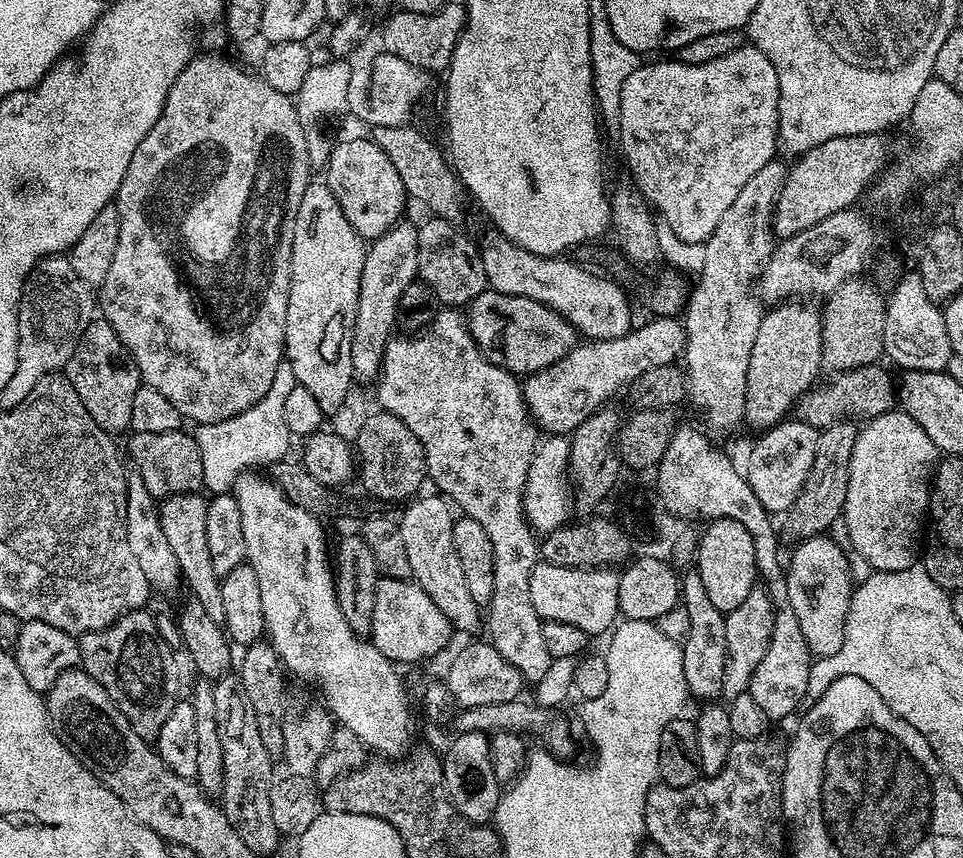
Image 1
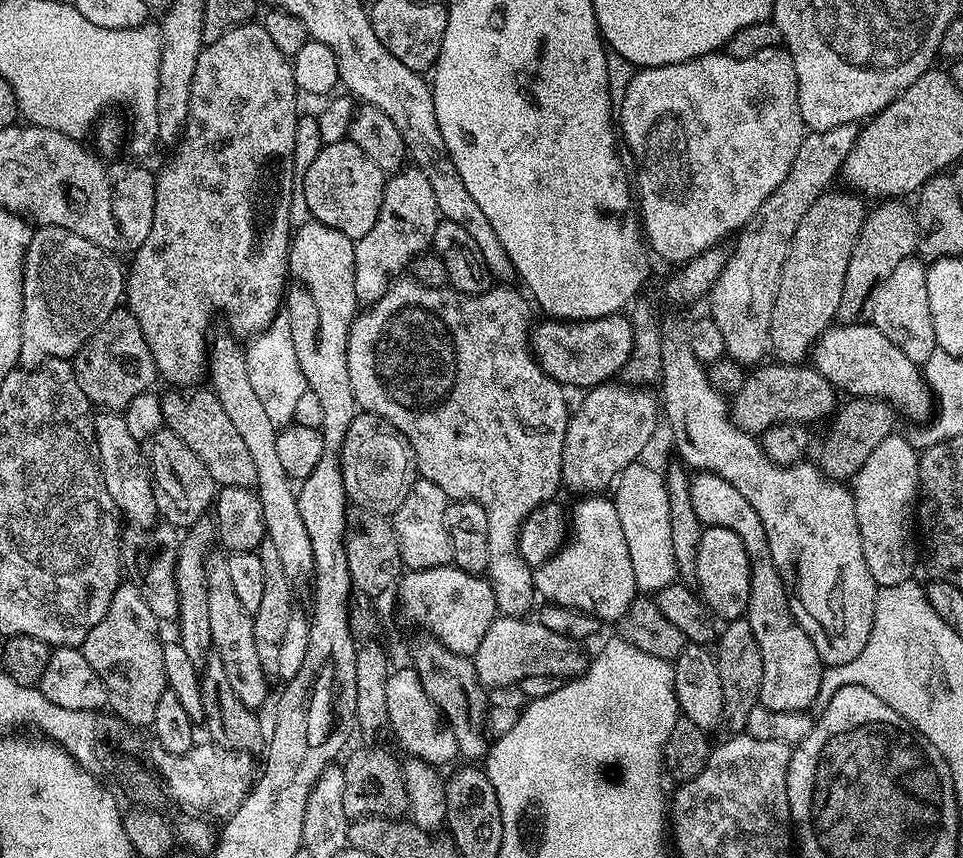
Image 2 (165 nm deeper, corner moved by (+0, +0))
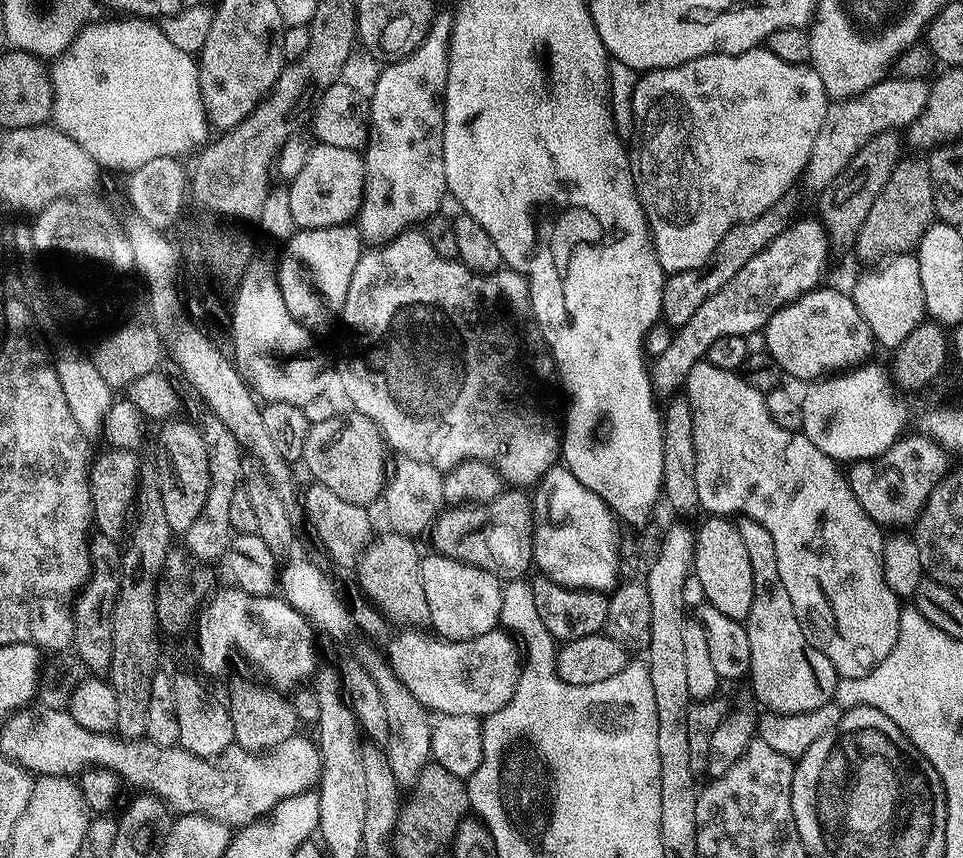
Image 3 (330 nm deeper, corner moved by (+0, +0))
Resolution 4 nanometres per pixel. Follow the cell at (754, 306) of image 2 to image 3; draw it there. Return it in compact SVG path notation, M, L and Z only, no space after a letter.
M885 78L864 91L864 95L849 98L829 107L826 118L822 122L822 130L818 130L818 138L814 138L814 150L810 150L808 165L804 168L802 184L813 194L823 192L838 174L874 138L883 132L907 129L922 114L928 101L930 84L928 80L901 80Z

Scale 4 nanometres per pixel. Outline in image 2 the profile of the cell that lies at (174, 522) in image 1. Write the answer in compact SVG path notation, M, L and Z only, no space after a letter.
M209 555L206 566L206 603L210 614L210 634L212 648L219 656L226 674L230 678L230 686L234 686L234 694L242 698L247 708L260 710L268 700L268 680L262 662L258 662L258 646L254 646L254 622L250 613L244 609L234 585L230 582L228 561L222 555Z

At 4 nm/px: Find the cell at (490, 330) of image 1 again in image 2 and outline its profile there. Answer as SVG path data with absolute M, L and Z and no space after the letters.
M627 315L599 316L593 320L553 320L541 319L541 324L531 329L530 343L532 354L540 361L542 370L550 374L560 384L587 390L605 384L613 378L619 377L624 371L626 362L634 350L634 330L632 321Z

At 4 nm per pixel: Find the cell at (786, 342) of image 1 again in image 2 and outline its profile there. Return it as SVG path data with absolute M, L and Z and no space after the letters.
M852 190L832 191L824 191L816 199L814 206L810 206L810 210L802 214L802 222L798 222L798 230L794 230L794 238L790 242L790 250L782 266L782 274L778 278L776 297L770 314L768 338L774 356L776 352L775 359L782 364L799 364L809 359L812 345L826 329L832 327L837 319L836 311L842 302L842 285L846 282L846 266L850 266L850 254L858 242L864 225L866 200L863 195Z

